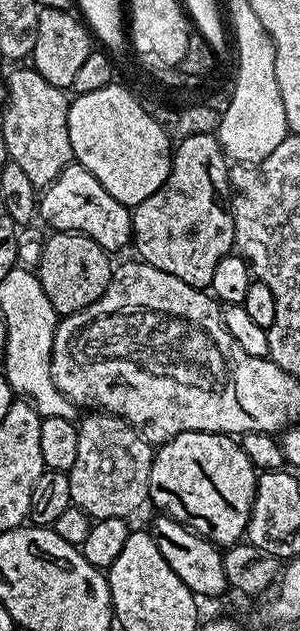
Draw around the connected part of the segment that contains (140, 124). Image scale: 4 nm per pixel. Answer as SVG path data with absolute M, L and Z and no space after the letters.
M112 83L97 91L78 94L68 107L68 129L74 160L85 167L85 171L89 171L89 175L93 175L93 179L97 179L97 183L101 183L101 187L105 187L105 191L109 191L109 195L113 195L113 199L122 205L140 205L165 183L171 170L172 138L145 109L142 100L136 95L134 97L125 86Z

